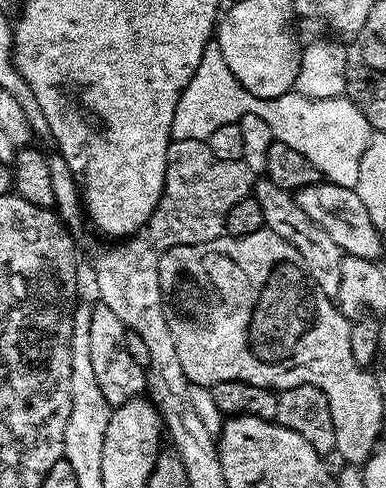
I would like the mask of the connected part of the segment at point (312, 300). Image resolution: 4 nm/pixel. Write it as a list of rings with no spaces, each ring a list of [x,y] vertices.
[[[295,252],[275,260],[268,269],[267,276],[264,276],[263,284],[259,284],[255,300],[251,300],[251,312],[247,312],[247,323],[244,324],[246,351],[259,364],[283,364],[283,354],[287,352],[287,348],[283,348],[283,336],[295,336],[297,344],[301,336],[309,336],[313,328],[319,328],[319,322],[315,318],[319,316],[317,304],[323,302],[326,296],[313,287],[301,254]]]

